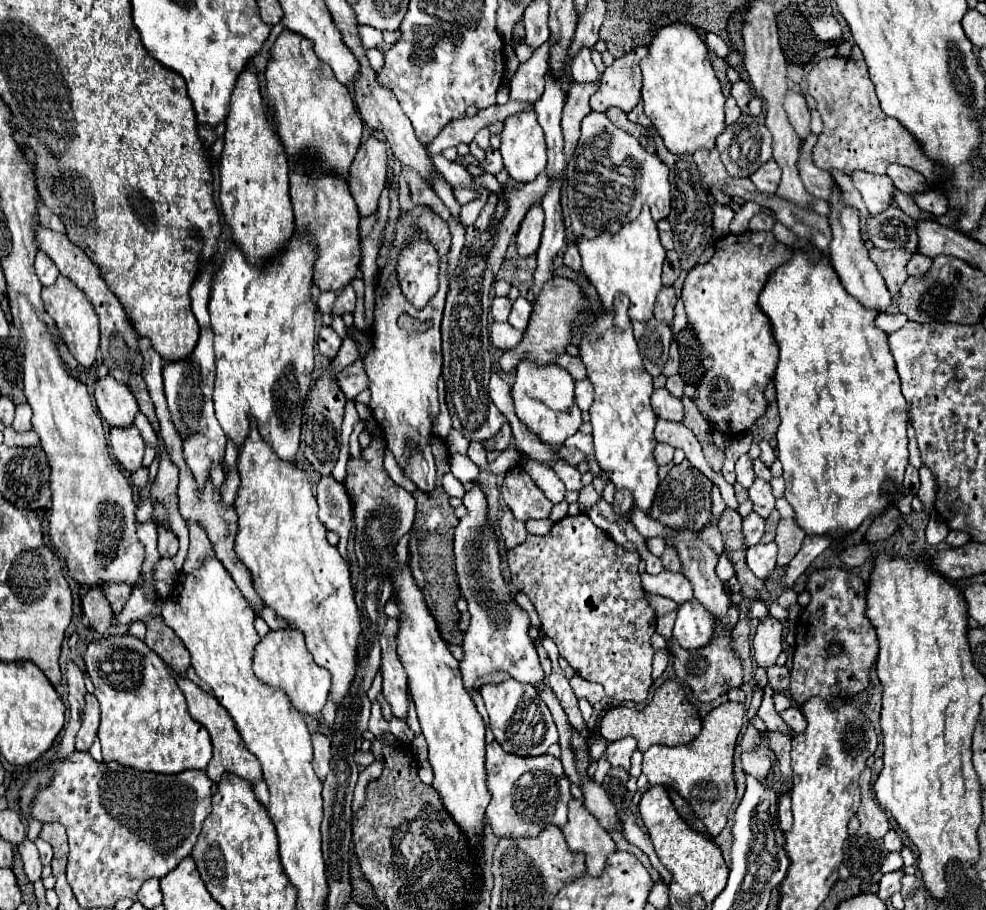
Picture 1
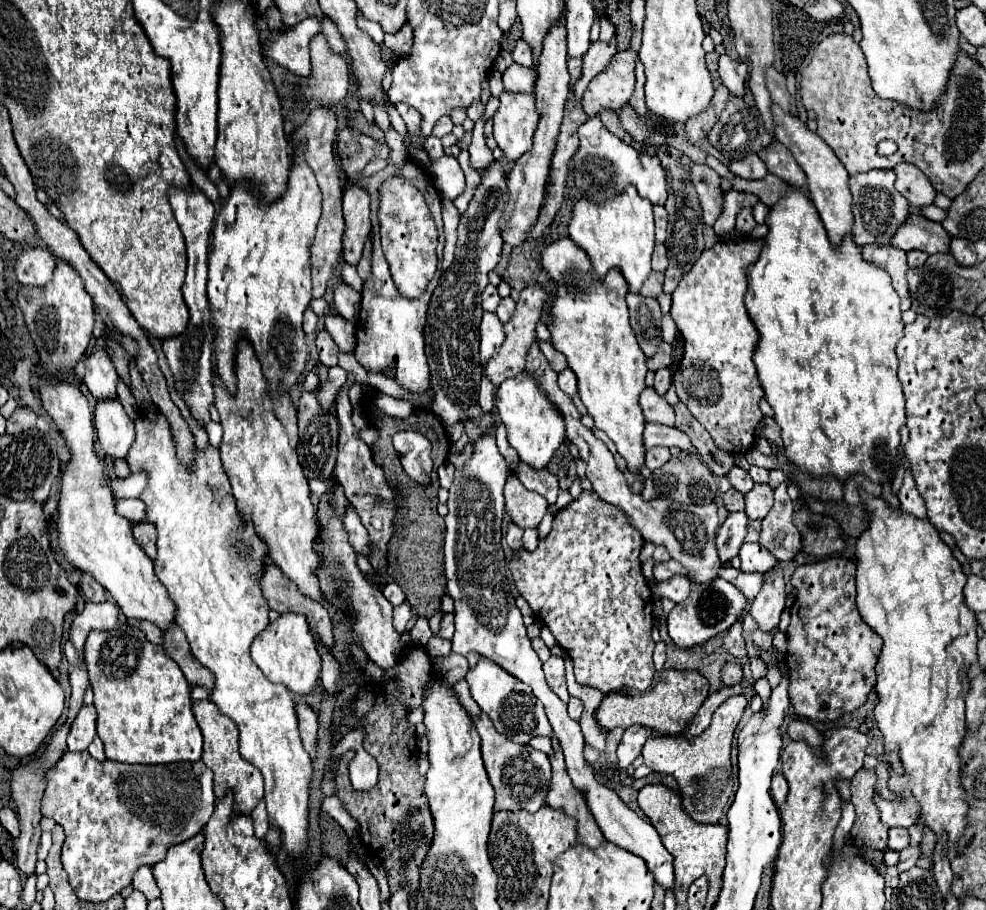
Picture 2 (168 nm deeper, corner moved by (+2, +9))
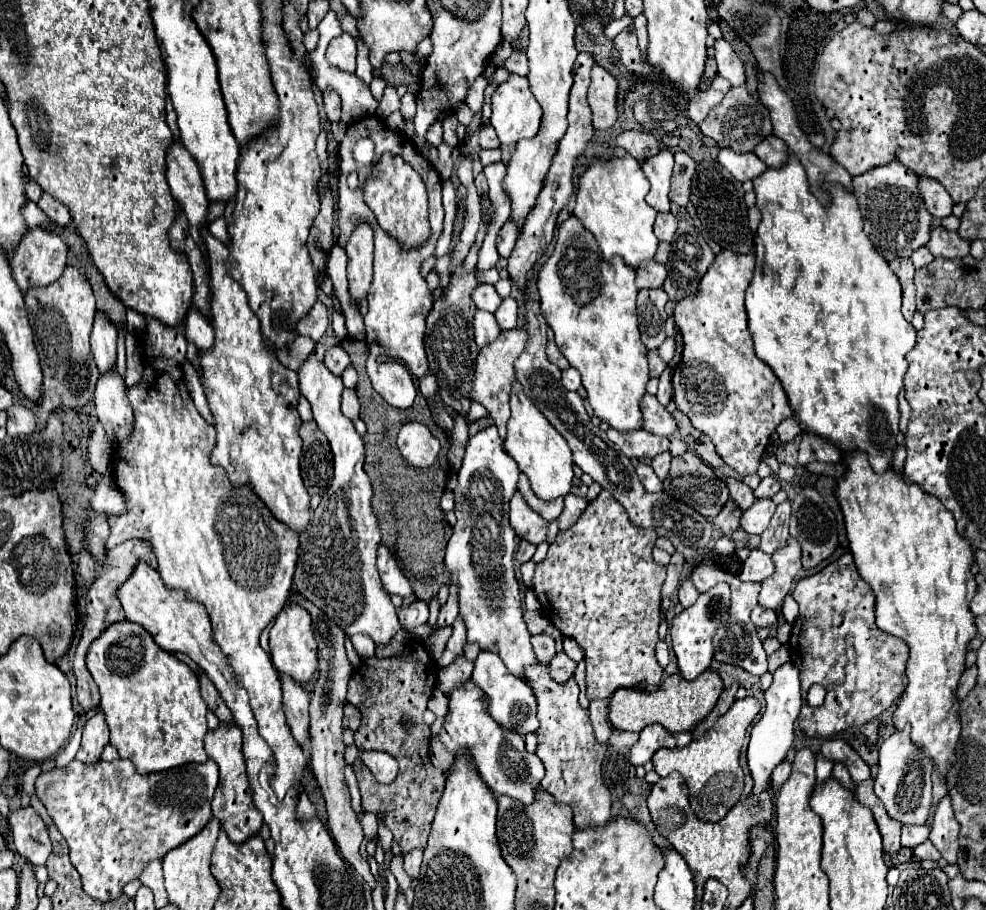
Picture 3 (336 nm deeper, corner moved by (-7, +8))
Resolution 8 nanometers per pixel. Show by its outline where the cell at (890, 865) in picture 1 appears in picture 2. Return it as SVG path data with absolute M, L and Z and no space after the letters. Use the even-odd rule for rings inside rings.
M890 829L888 849L892 849L892 851L902 851L904 847L908 847L908 843L910 843L908 829Z

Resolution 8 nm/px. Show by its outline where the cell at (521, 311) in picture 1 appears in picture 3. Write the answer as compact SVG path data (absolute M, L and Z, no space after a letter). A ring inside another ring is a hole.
M505 298L495 312L495 318L501 330L513 330L517 326L517 302L513 298Z

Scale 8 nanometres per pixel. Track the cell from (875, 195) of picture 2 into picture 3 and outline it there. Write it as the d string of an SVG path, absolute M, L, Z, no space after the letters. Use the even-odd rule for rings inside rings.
M898 160L871 168L871 172L853 178L851 192L859 200L859 208L865 220L865 234L887 262L895 258L909 258L917 248L929 242L933 216L929 216L921 200L917 180L919 176L899 164Z

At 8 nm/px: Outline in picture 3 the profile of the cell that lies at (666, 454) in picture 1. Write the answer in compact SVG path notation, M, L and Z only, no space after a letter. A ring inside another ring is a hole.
M663 452L663 454L655 456L653 462L651 462L651 466L653 466L655 474L657 474L661 480L665 480L667 474L669 474L669 466L671 466L671 454L669 454L669 452Z

